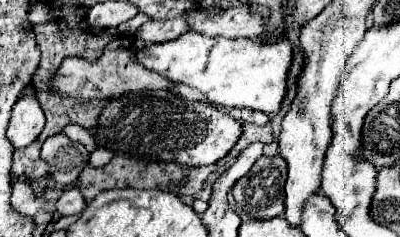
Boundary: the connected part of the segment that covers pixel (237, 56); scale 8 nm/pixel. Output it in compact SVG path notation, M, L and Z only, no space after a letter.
M187 32L177 40L139 50L137 58L143 66L165 78L197 88L217 108L249 108L277 114L287 94L293 44L287 38L265 44L263 40L251 38L211 38L199 32Z

